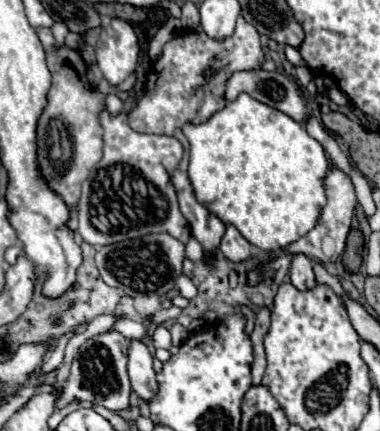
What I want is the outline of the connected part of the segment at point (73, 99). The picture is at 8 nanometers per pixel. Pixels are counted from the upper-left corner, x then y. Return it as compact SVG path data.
M39 29L39 39L47 51L47 65L53 75L53 85L47 95L47 107L39 117L37 127L37 151L39 167L69 207L79 203L79 191L83 179L87 179L91 167L99 163L103 155L103 129L99 127L99 111L105 107L105 95L95 91L87 79L87 65L79 51L67 47L53 47L53 35L49 29Z

